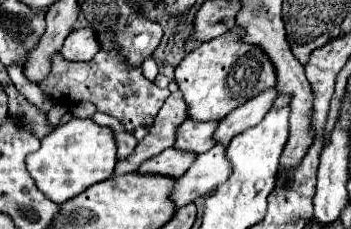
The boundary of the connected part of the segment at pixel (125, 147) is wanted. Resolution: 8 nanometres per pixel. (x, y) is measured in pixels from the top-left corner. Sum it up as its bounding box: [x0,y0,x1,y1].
[114,131,138,159]

